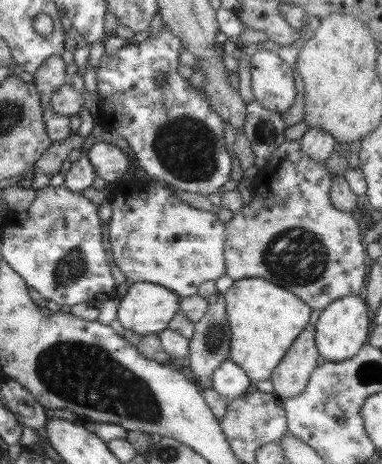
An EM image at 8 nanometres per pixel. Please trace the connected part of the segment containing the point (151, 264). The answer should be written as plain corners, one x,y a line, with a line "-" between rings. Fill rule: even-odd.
119,181
112,188
109,239
113,260
133,283
163,285
179,298
196,294
205,281
226,274
225,224
214,212
197,210
182,202
169,188
143,181

